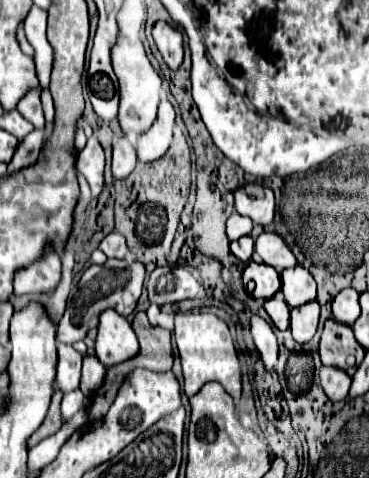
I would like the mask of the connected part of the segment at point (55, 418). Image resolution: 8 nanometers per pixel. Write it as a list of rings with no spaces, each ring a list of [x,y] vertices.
[[[55,387],[53,397],[51,397],[51,407],[49,407],[49,411],[47,411],[45,421],[43,421],[41,427],[27,439],[27,447],[29,447],[29,449],[35,447],[35,445],[37,445],[39,441],[43,441],[45,437],[53,435],[55,431],[59,431],[59,427],[63,425],[63,421],[61,421],[61,397],[63,397],[63,391]]]

